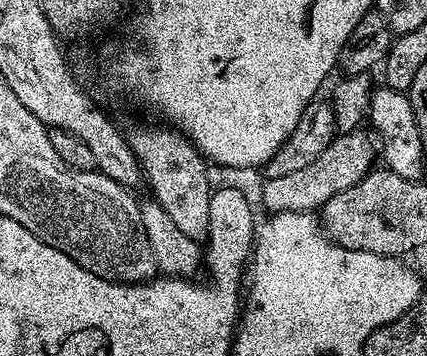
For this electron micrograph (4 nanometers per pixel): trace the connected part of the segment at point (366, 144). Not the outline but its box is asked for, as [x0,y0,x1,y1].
[263,132,377,214]

